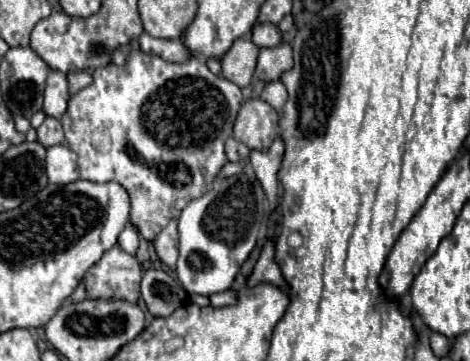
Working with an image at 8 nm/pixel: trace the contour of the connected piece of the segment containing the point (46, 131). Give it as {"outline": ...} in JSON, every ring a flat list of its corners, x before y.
{"outline":[[47,117,47,119,43,121,43,125,37,129,37,141,39,141,43,147,53,147,53,145,65,143,65,135,63,135,61,123,59,123,57,119]]}

